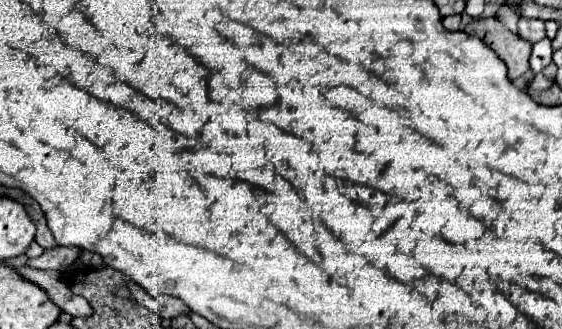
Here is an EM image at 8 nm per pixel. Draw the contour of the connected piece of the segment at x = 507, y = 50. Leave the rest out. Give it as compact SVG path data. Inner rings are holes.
M495 18L473 20L465 26L465 34L481 38L507 64L509 80L515 80L529 70L531 44L521 40L517 34L509 32L499 20Z

